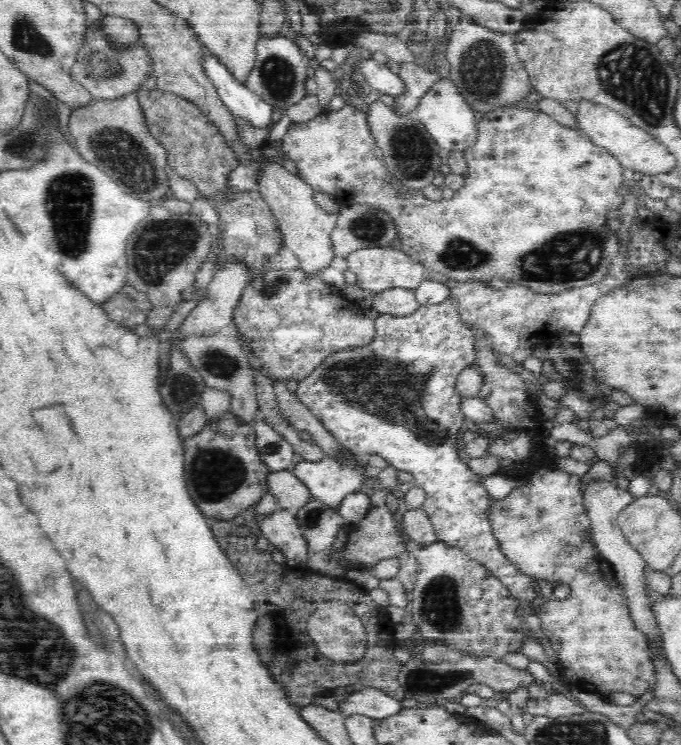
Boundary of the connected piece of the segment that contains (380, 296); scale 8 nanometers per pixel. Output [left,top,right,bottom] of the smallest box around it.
[372,288,420,316]

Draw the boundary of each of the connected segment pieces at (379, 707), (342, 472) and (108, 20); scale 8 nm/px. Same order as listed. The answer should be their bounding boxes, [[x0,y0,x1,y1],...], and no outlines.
[[338,687,404,719],[290,456,366,507],[101,16,141,50]]

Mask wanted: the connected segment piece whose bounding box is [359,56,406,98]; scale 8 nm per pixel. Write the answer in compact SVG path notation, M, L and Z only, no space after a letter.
M360 58L361 74L365 77L366 82L378 93L388 94L394 98L399 97L406 92L404 80L390 71L385 64L370 58Z

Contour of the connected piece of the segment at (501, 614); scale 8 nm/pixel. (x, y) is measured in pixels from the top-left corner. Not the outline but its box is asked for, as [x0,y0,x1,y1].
[409,543,526,660]

